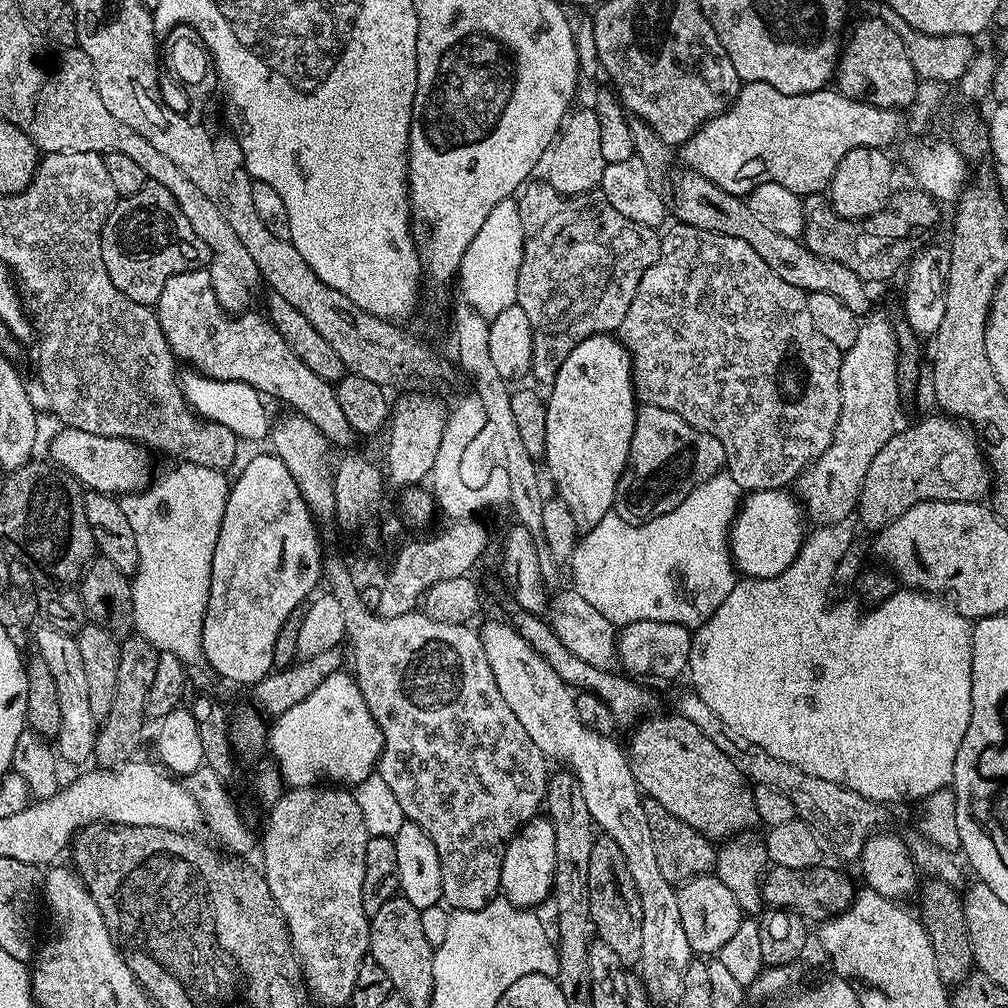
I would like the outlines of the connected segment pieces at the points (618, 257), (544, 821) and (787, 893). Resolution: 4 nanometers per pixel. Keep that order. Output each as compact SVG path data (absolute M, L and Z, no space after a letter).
M547 182L529 183L519 193L518 203L522 214L524 249L522 266L518 270L516 302L530 321L532 331L531 375L544 386L550 386L562 370L562 362L570 358L570 350L591 336L612 334L619 329L630 302L642 282L642 274L662 254L662 236L655 228L630 222L605 198L603 192L593 190L580 196L564 196Z
M537 814L516 831L516 836L506 846L506 854L502 858L502 878L500 892L503 899L509 900L519 908L535 909L553 895L552 883L555 874L555 830L547 815Z
M772 866L764 874L760 886L760 893L765 905L769 909L783 908L790 912L797 912L805 921L823 922L831 916L837 916L852 905L854 887L852 880L844 872L836 868L787 868L786 866Z

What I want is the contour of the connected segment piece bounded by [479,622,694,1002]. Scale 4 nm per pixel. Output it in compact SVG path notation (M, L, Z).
M509 623L488 624L479 629L480 641L486 650L486 662L490 662L490 670L494 674L494 682L498 682L498 690L502 690L502 698L506 698L506 706L514 710L518 722L526 726L526 734L530 734L530 742L538 746L538 750L549 761L561 760L563 767L571 772L581 787L582 795L590 810L593 823L603 835L618 842L618 850L626 858L630 876L634 878L634 886L638 890L638 898L642 902L642 950L640 951L639 967L644 967L642 979L651 995L660 1000L675 1002L682 990L682 974L686 974L686 966L694 953L690 942L686 942L686 930L682 930L682 918L678 918L677 889L662 875L658 867L658 854L654 850L654 838L650 834L650 822L646 822L644 800L634 774L628 765L625 749L615 744L612 736L603 736L578 718L576 705L577 693L568 687L558 674L549 666L547 660L540 656L516 633Z

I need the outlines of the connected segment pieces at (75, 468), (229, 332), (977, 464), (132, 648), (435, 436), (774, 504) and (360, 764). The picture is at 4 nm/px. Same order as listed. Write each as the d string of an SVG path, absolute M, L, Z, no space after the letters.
M61 427L48 448L49 459L85 489L113 496L122 496L143 489L150 480L149 453L133 440L96 435L78 430L77 427Z
M199 268L186 274L174 274L174 278L170 278L166 286L162 286L162 294L156 299L154 311L156 320L162 326L162 334L166 334L166 342L177 361L184 363L185 360L188 363L185 365L204 376L215 380L242 382L265 397L273 396L274 399L281 400L288 404L284 406L310 418L310 422L314 422L314 426L318 426L318 430L322 430L322 434L326 434L326 438L337 449L348 450L355 445L352 443L358 440L358 434L350 426L350 422L346 422L342 406L338 406L335 387L329 381L318 378L318 374L314 374L314 370L310 370L310 366L306 366L306 362L302 362L302 358L298 358L298 354L290 350L286 338L278 334L267 315L260 313L259 316L256 310L239 314L224 312L222 306L218 306L218 298L214 298L214 286L210 286L210 274L207 270Z
M935 414L912 424L909 428L901 427L878 450L874 462L870 462L870 470L862 482L860 497L856 503L855 515L871 530L885 528L890 522L902 518L910 506L918 506L920 502L931 500L949 500L950 502L980 502L991 493L992 470L984 459L982 445L975 432L967 424L953 420L951 416Z
M132 634L121 643L120 661L118 662L118 686L114 686L114 706L110 706L110 714L99 721L96 734L96 750L94 760L101 768L116 768L120 764L133 759L140 748L140 739L144 736L144 720L146 721L146 698L150 694L150 686L154 683L154 670L158 653L150 642Z
M412 390L394 404L394 419L391 421L392 433L388 436L387 479L399 486L416 486L429 475L438 458L438 446L441 445L443 428L447 424L449 409L442 401L435 400L432 394Z
M775 488L749 492L740 501L740 509L730 529L732 562L741 577L765 580L782 574L798 558L806 539L806 513L791 491Z
M339 670L330 674L302 702L290 706L285 713L271 721L272 733L268 736L268 744L276 759L278 775L288 788L310 788L321 782L331 782L336 786L355 786L377 771L384 749L382 730L378 722L374 722L370 706L366 706L366 698L362 698L362 690L356 685L355 675L348 673L347 676L345 672Z

